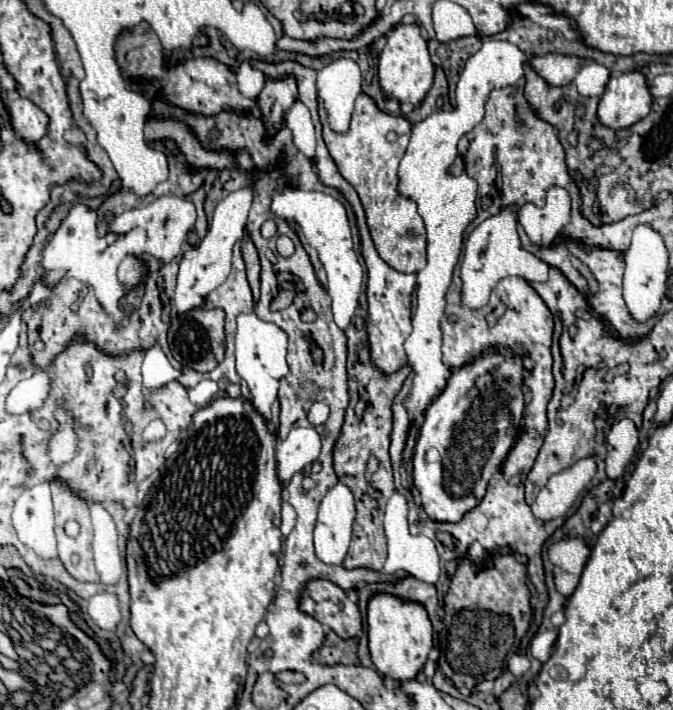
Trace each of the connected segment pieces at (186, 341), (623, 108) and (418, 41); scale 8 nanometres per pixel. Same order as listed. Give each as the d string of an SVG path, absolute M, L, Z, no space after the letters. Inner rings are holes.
M194 309L180 315L180 329L174 337L172 355L186 367L206 373L212 371L224 359L224 311L222 309Z
M640 71L610 77L598 105L598 119L610 129L624 129L650 113L652 95Z
M398 23L394 31L388 33L388 41L378 59L378 77L382 91L386 95L394 95L398 103L418 105L426 97L434 81L434 63L428 53L428 41L418 23Z

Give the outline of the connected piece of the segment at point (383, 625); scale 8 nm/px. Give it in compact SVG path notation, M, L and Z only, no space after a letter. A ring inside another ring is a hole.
M376 593L370 597L366 613L370 655L376 669L396 681L416 677L432 649L432 623L426 615L426 609L418 607L418 603L406 603L406 599L398 599L398 595L392 593Z

